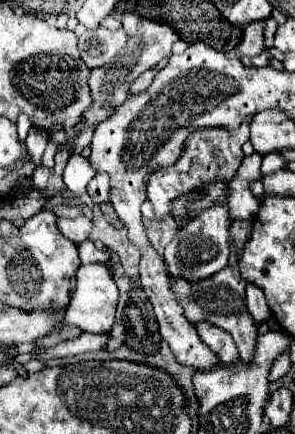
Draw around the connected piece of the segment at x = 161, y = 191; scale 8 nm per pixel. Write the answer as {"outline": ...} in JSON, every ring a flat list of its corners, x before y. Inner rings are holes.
{"outline":[[247,117,247,121,243,121,243,125,235,129,235,133,231,133,229,129,201,129,191,133,191,137,187,137,185,141,183,155,179,157,179,161,151,173,147,181,147,199,153,205,153,213,157,221,163,221,165,217,171,215,171,201,181,197,183,193,197,189,201,183,230,179,234,176,237,167,243,161,241,147,249,139,251,119,253,117]]}

